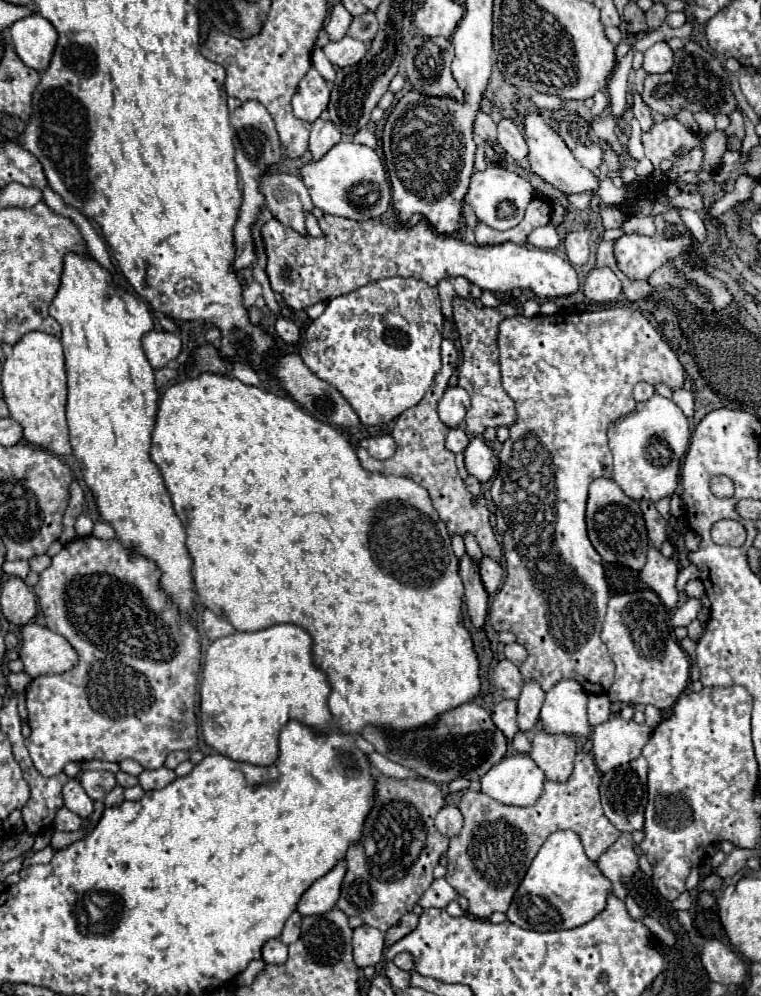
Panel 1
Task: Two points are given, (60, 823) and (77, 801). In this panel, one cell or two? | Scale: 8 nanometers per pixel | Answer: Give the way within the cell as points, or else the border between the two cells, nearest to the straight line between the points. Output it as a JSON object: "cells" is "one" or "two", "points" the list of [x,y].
{"cells":"two","points":[[64,806],[66,806],[68,809],[71,809],[74,813],[77,813],[83,820]]}

